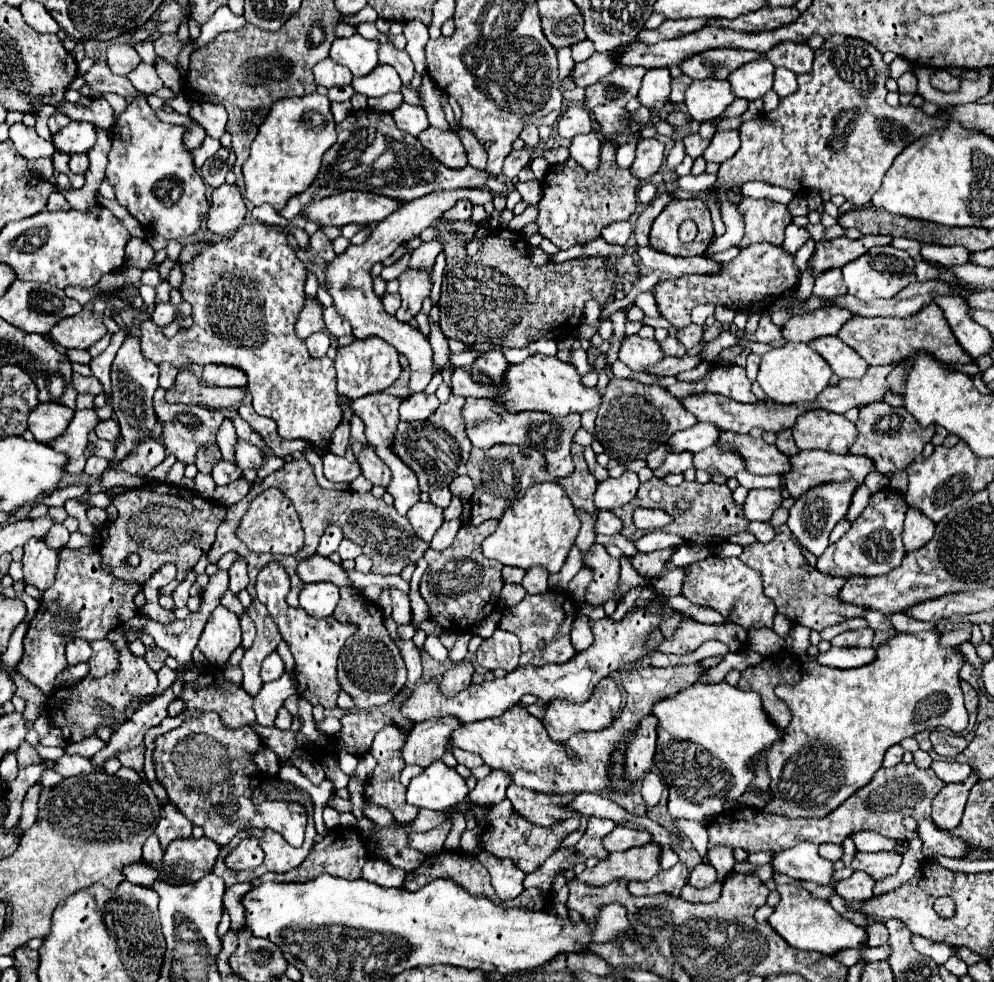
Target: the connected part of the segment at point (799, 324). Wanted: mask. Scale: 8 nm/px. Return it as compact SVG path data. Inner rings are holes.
M839 306L819 308L801 316L793 316L781 328L781 332L787 342L809 342L819 336L835 336L851 316L853 314L849 310Z

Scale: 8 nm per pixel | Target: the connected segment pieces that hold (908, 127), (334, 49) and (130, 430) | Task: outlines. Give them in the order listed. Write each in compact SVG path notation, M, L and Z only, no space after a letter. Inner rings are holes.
M835 34L827 38L823 46L815 52L811 74L797 76L797 84L799 84L797 92L793 92L787 98L781 98L781 104L775 112L761 114L755 120L743 122L739 130L741 148L733 158L721 164L717 174L721 218L727 226L727 232L715 242L711 242L709 252L723 252L735 246L743 238L743 216L739 216L735 202L731 202L731 192L727 190L729 186L743 186L749 180L761 180L761 182L771 182L775 186L783 186L799 196L817 188L823 200L829 200L835 194L843 194L855 206L869 204L871 196L879 190L881 180L889 170L889 166L893 164L895 156L907 144L915 142L919 136L943 126L943 120L927 116L919 108L913 108L913 106L891 108L885 102L887 78L889 78L889 64L885 64L881 52L875 46L843 34Z
M361 34L337 38L331 46L331 60L347 66L353 76L367 76L379 64L377 48L379 44L375 40L367 40Z
M129 334L125 338L125 342L121 344L113 366L111 366L111 382L113 382L113 410L119 418L119 426L121 426L121 434L125 438L125 442L121 446L117 446L115 456L119 456L119 460L123 460L123 456L133 448L135 442L149 438L149 428L153 428L157 424L155 420L155 410L153 410L153 392L159 386L157 384L159 378L159 368L155 364L151 364L151 360L147 360L141 352L139 346L139 336Z

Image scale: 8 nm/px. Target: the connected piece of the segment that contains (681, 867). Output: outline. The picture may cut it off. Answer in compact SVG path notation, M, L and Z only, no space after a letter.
M679 862L671 870L659 870L647 882L631 882L631 884L627 884L627 890L633 896L651 896L651 894L679 896L679 890L687 882L687 876L689 876L687 866L683 862Z

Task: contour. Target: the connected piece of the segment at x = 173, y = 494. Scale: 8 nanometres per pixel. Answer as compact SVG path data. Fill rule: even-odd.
M145 484L131 488L113 498L113 504L119 516L115 522L109 522L107 540L97 546L97 552L103 558L103 570L125 582L145 584L163 564L171 562L177 566L177 576L171 584L163 586L159 594L171 594L177 584L183 582L185 572L197 564L201 554L209 552L215 542L215 528L223 522L221 512L217 512L223 510L223 506L203 500L187 488L171 484ZM131 552L141 556L139 568L127 568L125 558Z

